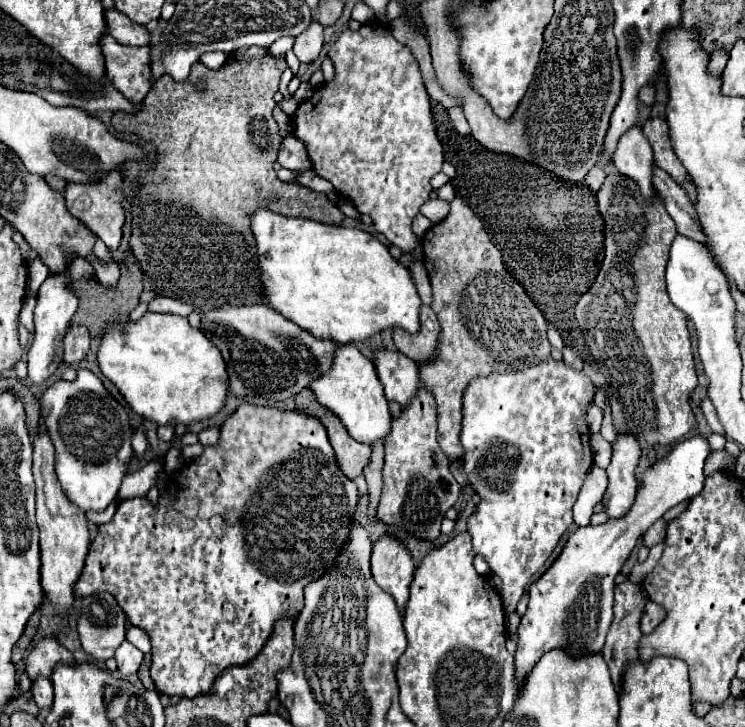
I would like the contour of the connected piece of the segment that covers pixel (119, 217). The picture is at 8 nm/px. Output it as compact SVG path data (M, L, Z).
M112 170L102 180L92 184L66 184L64 198L68 212L82 220L110 250L116 250L120 246L122 238L122 226L124 226L124 210L122 210L122 176Z

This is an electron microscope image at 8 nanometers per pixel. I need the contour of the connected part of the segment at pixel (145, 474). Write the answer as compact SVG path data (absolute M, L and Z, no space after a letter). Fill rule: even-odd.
M152 460L142 469L127 473L119 489L119 500L146 496L148 490L155 484L162 473L165 474L165 462L160 460Z

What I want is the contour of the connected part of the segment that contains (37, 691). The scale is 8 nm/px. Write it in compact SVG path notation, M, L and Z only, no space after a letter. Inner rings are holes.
M38 676L32 680L32 698L36 702L36 706L42 710L42 708L50 708L52 706L52 700L54 700L54 688L52 688L52 682L50 678L46 676Z

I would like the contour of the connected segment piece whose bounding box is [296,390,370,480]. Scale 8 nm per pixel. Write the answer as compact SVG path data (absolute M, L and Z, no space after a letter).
M304 390L304 392L300 392L296 396L296 408L320 418L320 422L328 430L328 438L330 438L330 444L332 444L332 448L336 452L336 460L338 460L340 470L350 480L360 476L364 466L368 464L370 446L360 444L354 438L350 438L350 434L344 428L344 424L340 422L340 418L336 414L332 414L326 406L318 404L316 398L312 398L312 394L308 394L308 390Z

